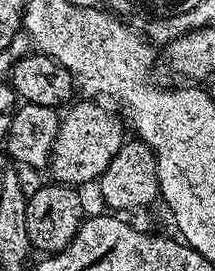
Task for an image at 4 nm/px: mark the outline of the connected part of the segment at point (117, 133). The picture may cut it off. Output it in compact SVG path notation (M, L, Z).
M81 100L78 106L72 106L64 111L48 169L53 170L54 183L81 188L84 182L96 183L100 179L107 164L111 164L111 156L127 141L127 130L122 119L100 101Z

